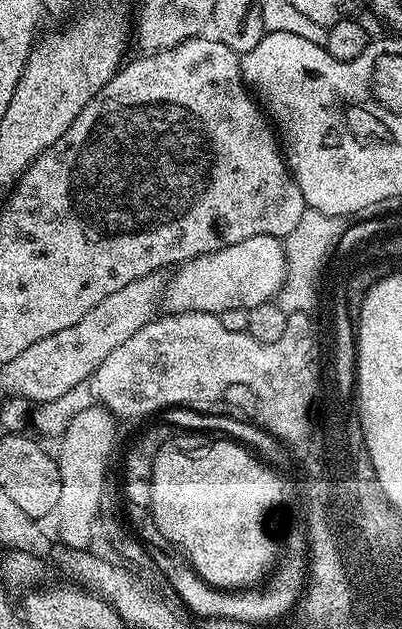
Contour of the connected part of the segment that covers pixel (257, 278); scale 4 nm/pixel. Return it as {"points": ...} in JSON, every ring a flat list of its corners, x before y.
{"points":[[267,234,252,236,248,240,240,240,240,244,232,244,228,248,220,248,216,252,201,254,183,262,173,271,173,274,174,279,171,277,167,281,164,291,164,306,169,313,204,312,219,315,229,312,232,308,251,310,256,308,256,304,271,301,282,289,282,284,286,281,286,251,279,239]]}

